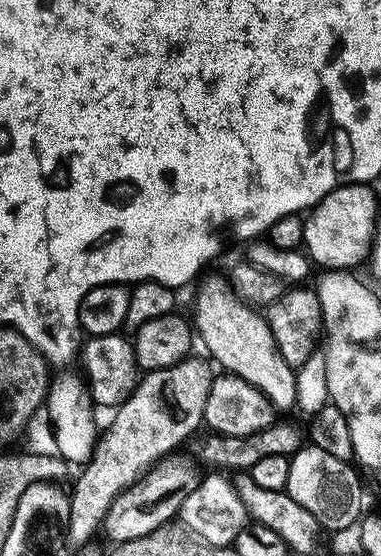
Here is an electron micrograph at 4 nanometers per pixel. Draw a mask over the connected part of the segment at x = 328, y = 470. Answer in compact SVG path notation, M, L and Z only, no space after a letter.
M310 443L304 444L290 458L289 483L285 491L293 499L297 499L297 503L301 503L301 507L305 507L309 515L317 518L324 530L347 529L364 516L363 485L355 474L354 464L337 455L329 455Z

